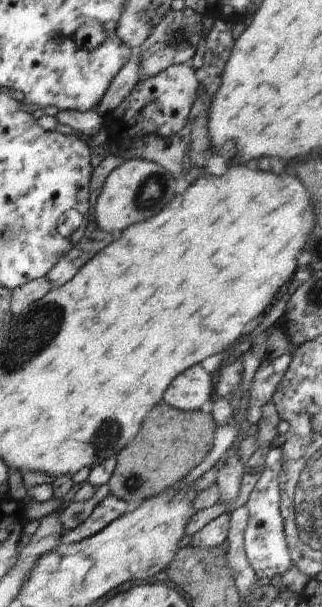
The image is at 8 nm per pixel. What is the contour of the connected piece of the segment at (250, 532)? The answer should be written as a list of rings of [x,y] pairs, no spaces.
[[[271,447],[265,459],[265,468],[249,495],[246,507],[249,520],[244,532],[244,549],[257,576],[265,582],[273,576],[281,576],[293,568],[293,560],[285,540],[284,520],[280,514],[279,473],[281,472],[281,447]]]

